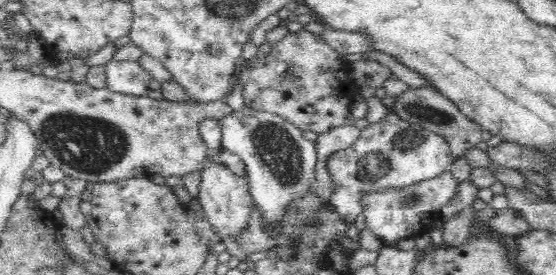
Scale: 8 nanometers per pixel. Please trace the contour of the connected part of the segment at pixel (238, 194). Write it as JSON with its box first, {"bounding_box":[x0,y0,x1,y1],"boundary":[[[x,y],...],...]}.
{"bounding_box":[198,161,253,241],"boundary":[[[210,161],[207,168],[201,172],[201,183],[199,186],[198,200],[207,215],[212,230],[216,232],[220,238],[230,236],[237,241],[237,236],[243,234],[243,230],[249,224],[251,218],[251,208],[253,207],[253,199],[249,193],[249,182],[246,178],[238,176],[224,164],[217,164]]]}

